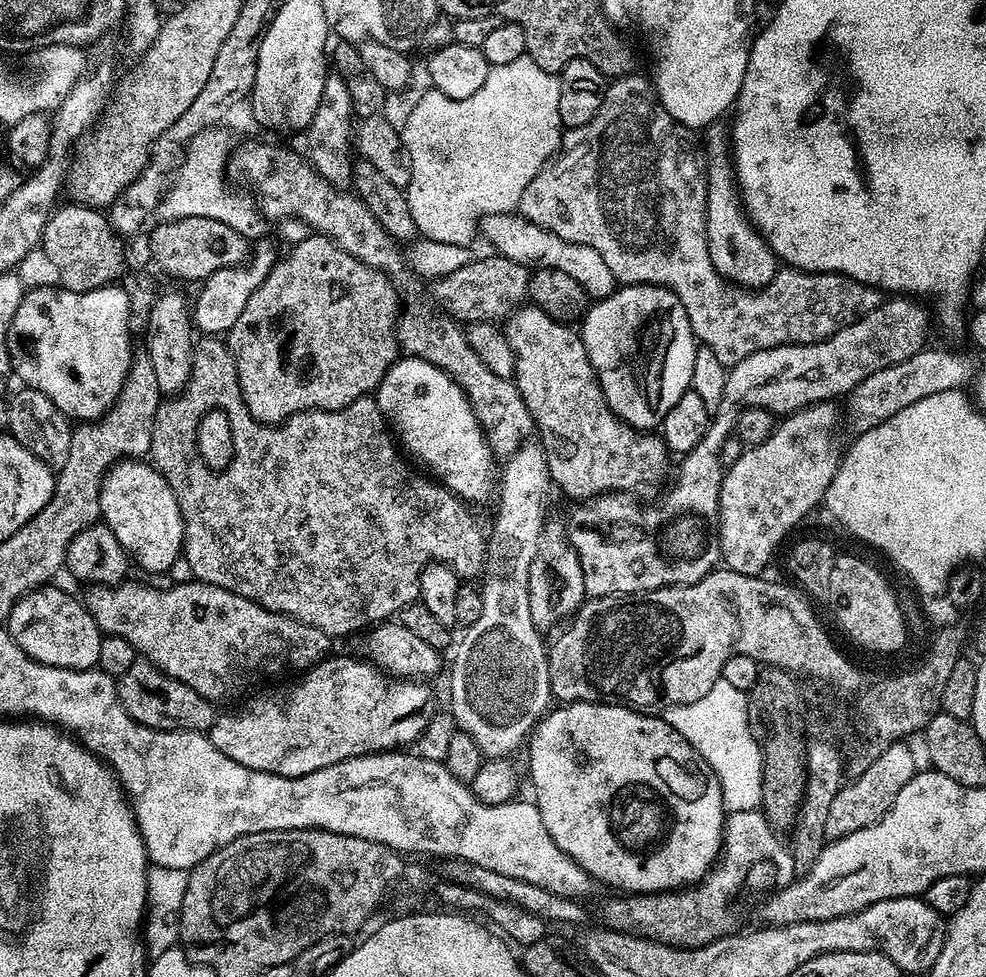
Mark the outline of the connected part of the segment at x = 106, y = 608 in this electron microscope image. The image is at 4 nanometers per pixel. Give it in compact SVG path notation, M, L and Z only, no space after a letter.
M195 578L189 581L189 584L176 584L173 588L151 588L148 584L130 582L93 584L82 596L82 603L104 636L124 638L137 654L145 656L170 678L185 683L211 702L232 700L259 680L303 674L329 655L330 637L321 628L302 624L282 612L272 612L225 588L203 584Z

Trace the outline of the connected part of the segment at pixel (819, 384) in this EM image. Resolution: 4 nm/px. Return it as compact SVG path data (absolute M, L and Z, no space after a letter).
M896 296L884 301L868 315L864 315L858 322L852 323L848 327L835 332L828 339L820 340L821 346L824 346L824 368L818 372L818 380L808 380L804 388L804 398L806 405L816 404L818 402L827 402L843 397L861 384L870 374L877 373L878 370L892 366L903 359L910 358L911 354L921 351L927 343L928 320L930 324L930 314L919 305L919 301L906 296Z

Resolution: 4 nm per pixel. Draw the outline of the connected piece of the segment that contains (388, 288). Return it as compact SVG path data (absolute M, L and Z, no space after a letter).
M308 234L305 240L300 240L288 252L288 257L279 259L271 268L268 277L261 282L246 302L245 309L226 333L226 343L232 352L236 363L236 373L240 383L240 393L255 420L264 424L281 425L292 416L299 416L302 412L323 410L333 412L339 408L350 406L358 398L375 393L383 376L390 370L392 364L398 359L398 341L396 339L396 322L398 319L398 304L396 308L396 292L387 275L379 268L366 266L358 258L354 258L339 248L327 236Z

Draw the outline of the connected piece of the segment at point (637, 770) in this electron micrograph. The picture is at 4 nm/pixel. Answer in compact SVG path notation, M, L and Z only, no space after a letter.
M564 704L560 708L554 709L553 712L551 709L546 718L533 727L536 729L531 729L530 739L526 744L528 768L532 771L532 788L536 791L534 803L542 814L542 822L549 831L550 838L595 880L600 880L604 886L613 884L616 888L625 888L623 891L628 894L667 894L699 884L720 855L726 809L720 785L710 778L709 773L698 763L692 745L687 744L659 715L637 712L635 708L621 708L618 704Z

